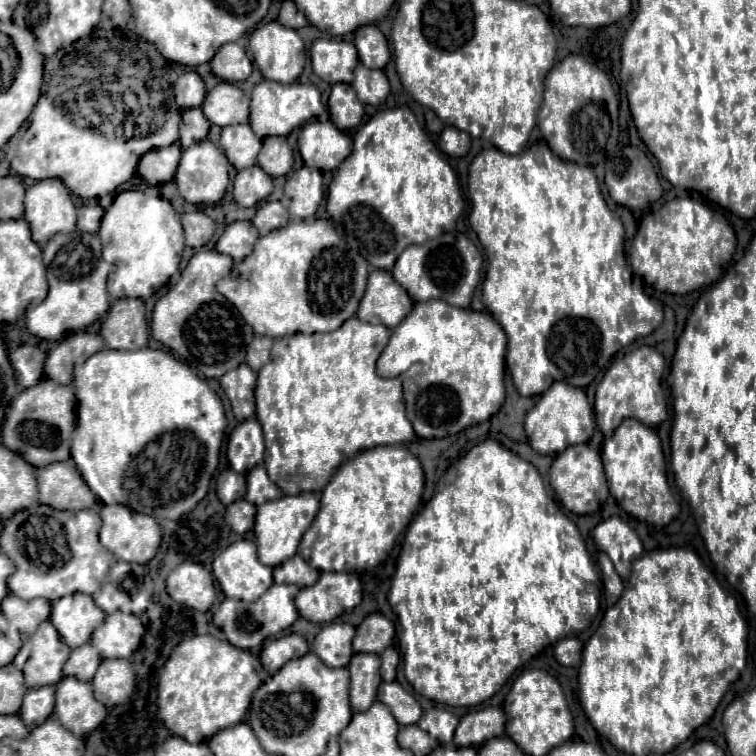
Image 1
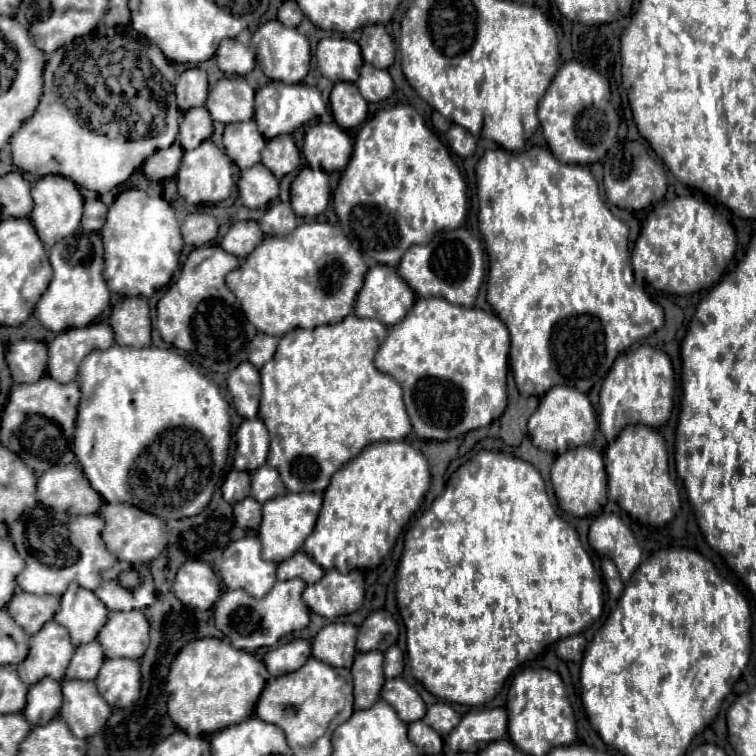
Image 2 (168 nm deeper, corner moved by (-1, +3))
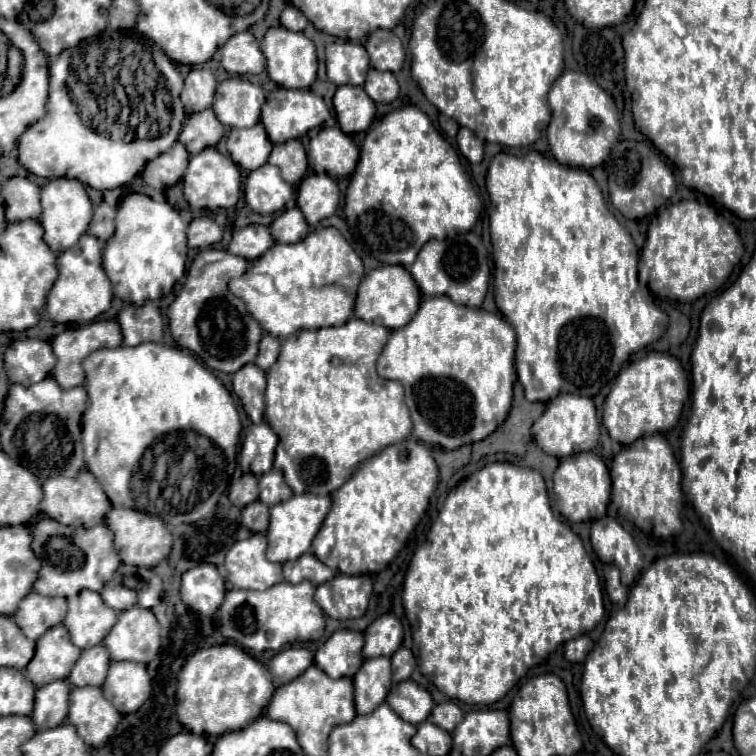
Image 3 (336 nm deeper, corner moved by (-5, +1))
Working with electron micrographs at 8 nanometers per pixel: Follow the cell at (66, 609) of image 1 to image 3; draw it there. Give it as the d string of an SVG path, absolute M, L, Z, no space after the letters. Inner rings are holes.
M82 590L74 598L68 598L68 614L64 618L64 626L70 632L70 640L78 648L100 644L116 620L116 612L102 602L98 592Z

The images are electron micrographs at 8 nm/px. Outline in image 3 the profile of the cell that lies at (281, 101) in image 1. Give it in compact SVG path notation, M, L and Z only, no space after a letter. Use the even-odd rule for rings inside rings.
M278 88L266 96L266 102L262 104L262 126L266 126L266 132L270 134L272 142L286 142L292 138L304 136L308 130L322 126L324 120L330 116L330 110L326 108L324 100L310 90L288 90Z

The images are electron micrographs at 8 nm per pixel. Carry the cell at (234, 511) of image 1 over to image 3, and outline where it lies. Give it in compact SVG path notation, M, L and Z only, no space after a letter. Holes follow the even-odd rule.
M260 500L248 504L242 510L242 526L246 526L252 532L264 534L268 530L268 512L270 512L270 508L266 504L262 504Z

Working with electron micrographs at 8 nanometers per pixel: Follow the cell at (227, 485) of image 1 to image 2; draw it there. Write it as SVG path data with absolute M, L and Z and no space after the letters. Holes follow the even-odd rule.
M232 470L222 486L222 494L224 498L234 504L238 500L244 500L246 496L250 496L250 474L248 472L240 472L240 470Z

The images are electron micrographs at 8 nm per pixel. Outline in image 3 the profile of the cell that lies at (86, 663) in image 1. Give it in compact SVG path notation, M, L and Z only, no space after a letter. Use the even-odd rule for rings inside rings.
M102 644L82 650L82 656L74 664L68 682L72 686L102 686L106 678L106 670L110 664L110 656Z

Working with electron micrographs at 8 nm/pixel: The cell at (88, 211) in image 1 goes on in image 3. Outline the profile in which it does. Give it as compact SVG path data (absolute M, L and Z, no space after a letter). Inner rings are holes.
M106 202L98 204L94 208L94 216L92 216L92 222L88 226L88 232L94 234L100 242L106 242L114 232L114 216L116 216L114 206L108 206Z

